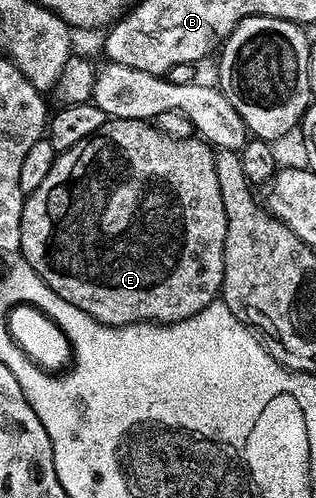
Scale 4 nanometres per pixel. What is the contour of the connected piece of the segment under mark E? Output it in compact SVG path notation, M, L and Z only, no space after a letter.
M116 117L110 118L88 139L88 141L83 142L81 148L74 155L70 152L58 154L53 163L53 167L49 167L49 175L45 175L45 179L38 185L37 191L26 194L23 210L21 211L21 239L19 240L18 248L22 260L27 261L29 267L33 267L33 271L37 271L39 278L41 278L58 297L65 299L65 303L73 303L73 307L85 311L93 319L97 319L102 325L136 325L142 321L154 321L161 325L172 325L175 321L189 319L193 315L197 315L197 311L209 307L209 303L220 296L223 287L223 268L225 267L223 248L225 247L225 227L227 226L227 220L225 219L225 203L221 203L221 183L217 181L217 163L215 162L215 155L216 150L212 148L208 142L200 139L198 136L175 138L167 133L163 133L162 130L152 124L151 121L117 119Z

